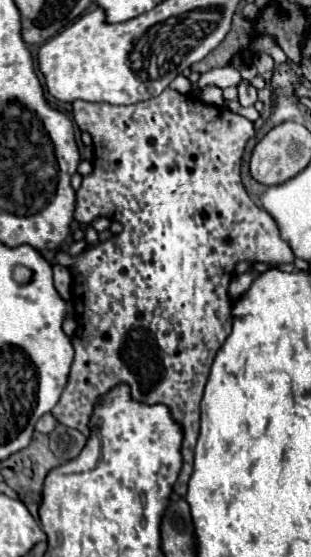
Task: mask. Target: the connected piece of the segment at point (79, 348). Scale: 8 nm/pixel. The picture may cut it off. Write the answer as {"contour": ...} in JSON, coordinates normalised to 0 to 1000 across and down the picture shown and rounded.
{"contour":[[[531,160],[518,171],[460,181],[460,185],[434,185],[434,189],[350,189],[350,185],[286,185],[286,181],[235,181],[235,206],[241,206],[241,221],[254,224],[254,232],[280,235],[299,246],[299,260],[305,260],[305,293],[299,293],[299,311],[267,318],[260,336],[248,339],[248,368],[241,368],[241,393],[254,400],[293,400],[312,390],[344,390],[357,397],[383,397],[395,404],[395,418],[363,422],[350,433],[305,440],[299,447],[267,451],[254,461],[228,461],[215,454],[183,454],[177,472],[222,479],[228,494],[235,494],[235,551],[241,551],[241,576],[248,576],[248,594],[228,605],[235,627],[241,627],[241,645],[228,655],[228,670],[222,670],[222,688],[203,698],[203,709],[190,716],[190,724],[164,734],[164,745],[235,770],[254,770],[260,777],[286,781],[286,749],[299,741],[299,727],[312,724],[312,716],[344,706],[357,695],[383,691],[383,688],[408,688],[421,691],[421,709],[441,720],[466,720],[479,727],[492,724],[524,724],[550,734],[563,756],[576,756],[588,763],[588,838],[576,849],[576,860],[563,867],[563,885],[569,889],[595,889],[601,885],[601,867],[621,846],[621,799],[633,795],[633,781],[640,781],[640,720],[653,713],[653,695],[659,684],[672,677],[678,666],[678,652],[691,634],[711,627],[711,619],[723,616],[736,594],[743,594],[743,533],[730,526],[730,512],[749,501],[756,490],[756,476],[768,469],[833,469],[833,472],[942,472],[942,451],[936,443],[904,429],[897,411],[884,393],[839,372],[826,372],[807,354],[794,350],[781,329],[775,329],[775,282],[781,282],[781,268],[788,257],[820,242],[814,221],[775,206],[756,206],[749,199],[691,189],[659,189],[646,178],[633,174],[601,174],[582,171],[556,160]]]}

